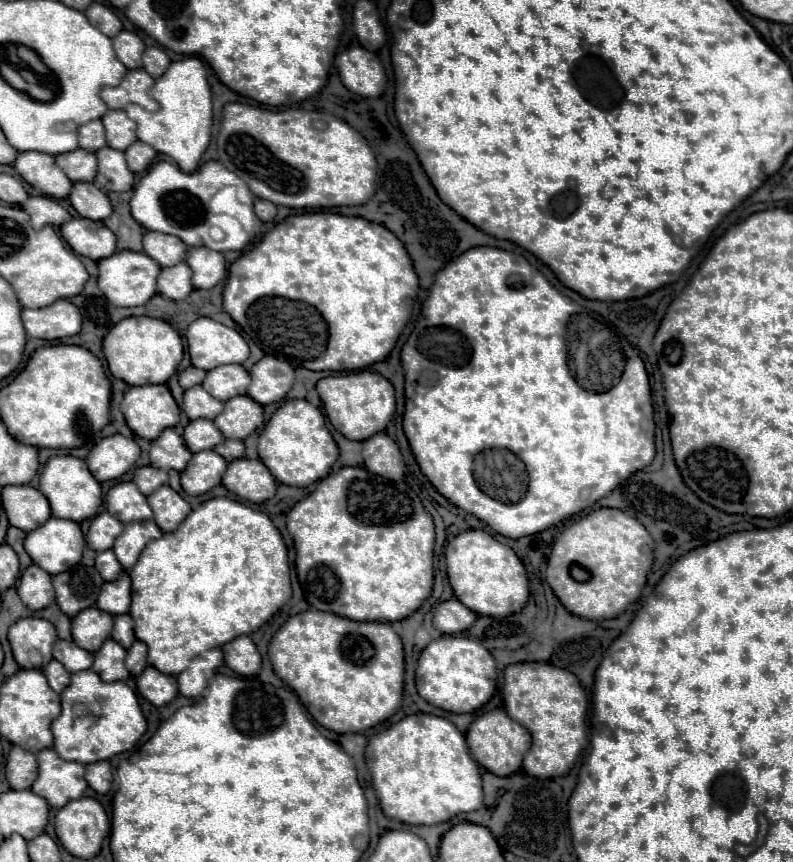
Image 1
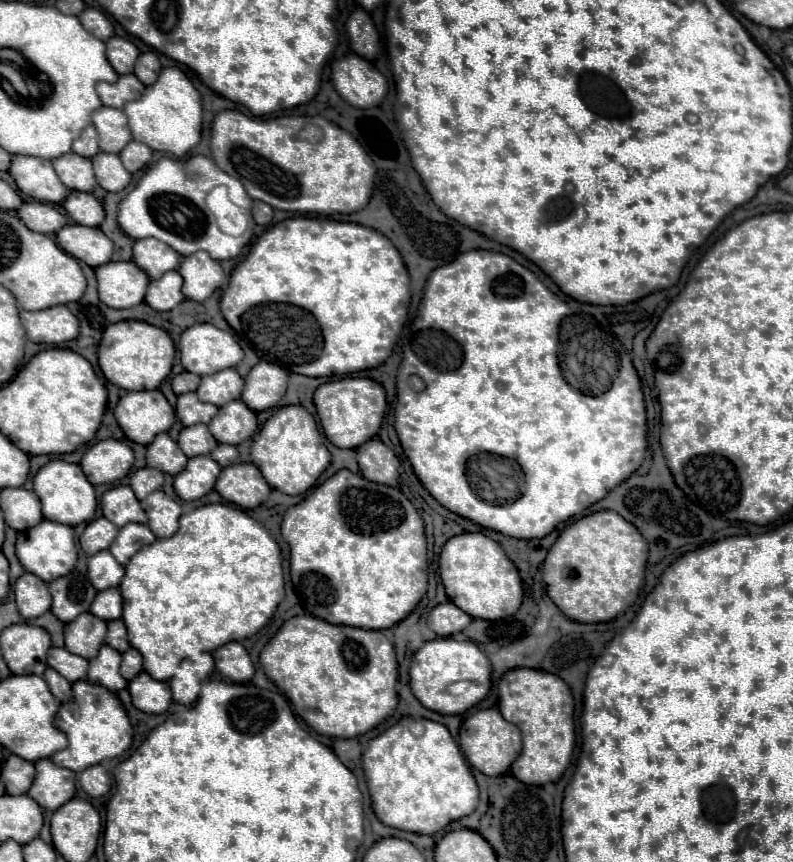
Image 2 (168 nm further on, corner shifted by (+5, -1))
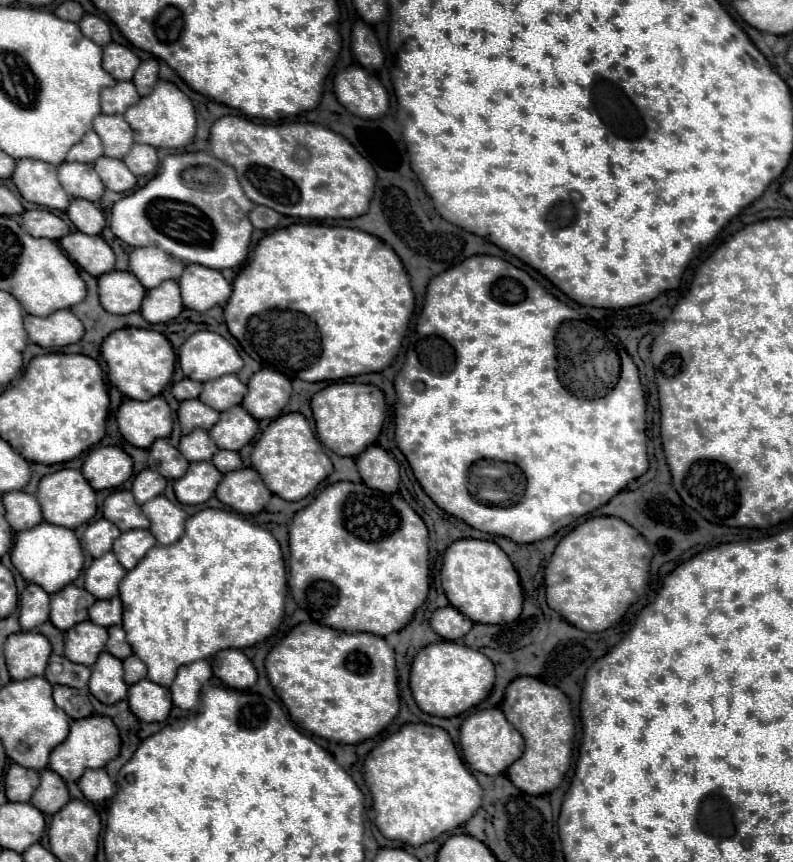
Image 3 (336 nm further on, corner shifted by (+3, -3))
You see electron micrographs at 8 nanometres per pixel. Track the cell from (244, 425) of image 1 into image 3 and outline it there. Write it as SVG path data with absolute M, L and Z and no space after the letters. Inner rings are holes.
M236 405L220 413L220 421L210 429L210 435L220 449L240 451L246 443L254 439L256 431L258 431L256 419L252 419L252 415L244 411L244 407Z

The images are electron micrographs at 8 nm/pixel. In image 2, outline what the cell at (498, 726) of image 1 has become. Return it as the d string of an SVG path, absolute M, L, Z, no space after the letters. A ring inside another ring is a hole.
M480 709L476 713L472 713L460 729L460 749L464 751L468 763L482 771L484 775L496 777L502 773L510 771L512 761L518 757L520 749L522 749L522 735L518 731L516 725L508 723L498 709Z

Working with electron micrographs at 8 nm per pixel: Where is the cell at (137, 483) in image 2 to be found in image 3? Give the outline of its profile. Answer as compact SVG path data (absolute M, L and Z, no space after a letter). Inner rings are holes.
M144 469L134 477L132 493L136 495L136 501L142 505L148 499L160 495L164 491L164 487L166 487L166 479L160 473L156 473L152 469Z

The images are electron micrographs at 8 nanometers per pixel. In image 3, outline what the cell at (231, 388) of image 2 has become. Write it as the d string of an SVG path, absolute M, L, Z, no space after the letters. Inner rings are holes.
M222 375L220 379L204 383L204 389L198 399L216 411L226 411L228 407L240 405L244 395L246 385L236 375Z

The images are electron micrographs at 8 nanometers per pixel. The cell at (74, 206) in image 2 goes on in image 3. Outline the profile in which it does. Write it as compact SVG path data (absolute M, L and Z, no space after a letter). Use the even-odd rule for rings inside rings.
M74 199L66 213L78 231L84 231L86 235L100 235L106 225L104 213L88 199Z

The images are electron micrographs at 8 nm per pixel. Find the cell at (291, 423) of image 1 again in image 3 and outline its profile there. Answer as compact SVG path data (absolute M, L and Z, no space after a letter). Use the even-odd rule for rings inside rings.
M286 413L276 417L256 441L250 459L252 467L260 471L264 483L268 483L268 489L286 501L304 499L332 471L332 461L324 453L318 437L302 413Z

